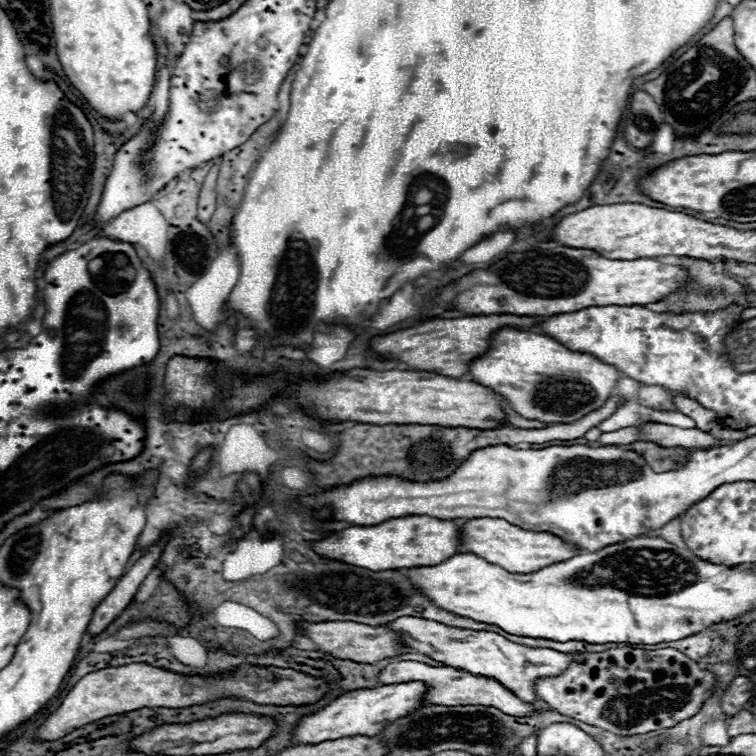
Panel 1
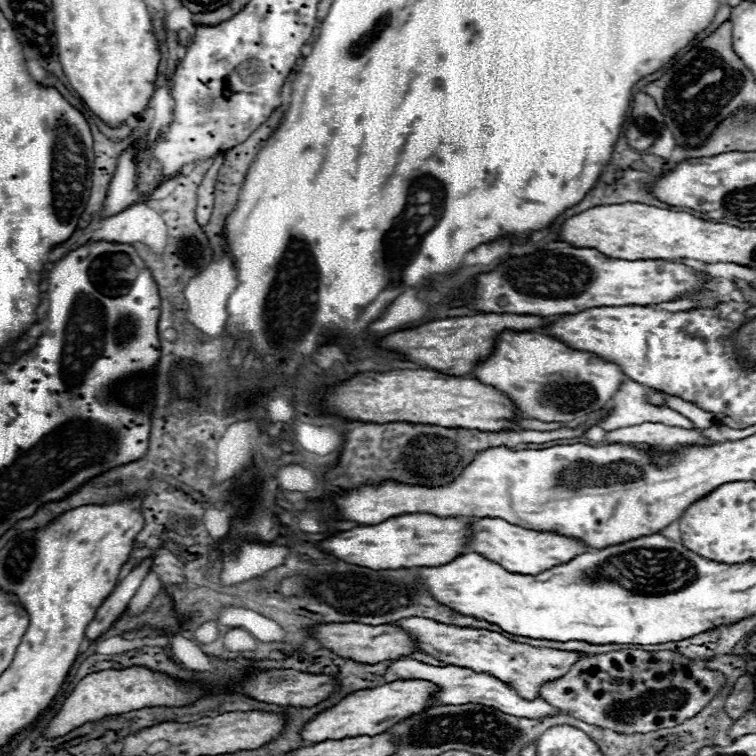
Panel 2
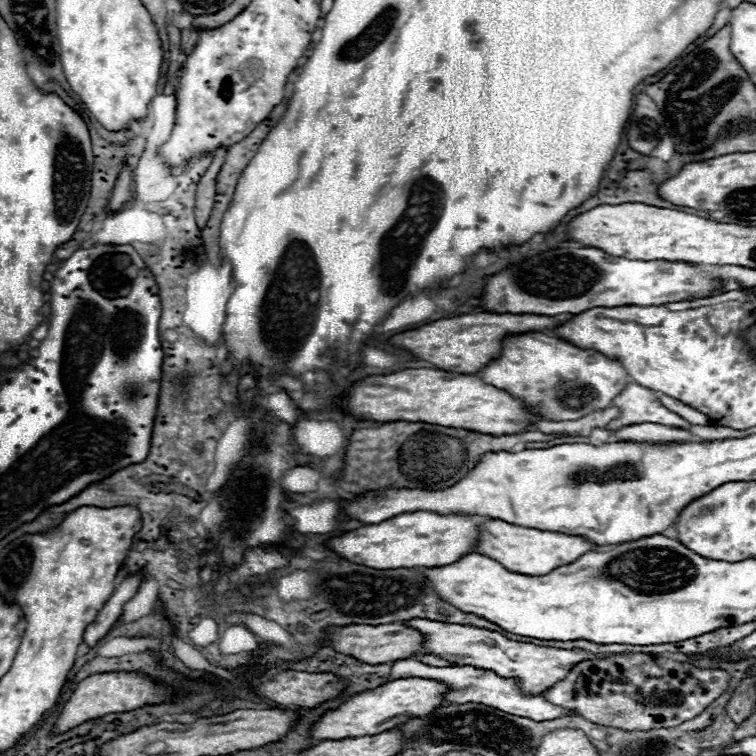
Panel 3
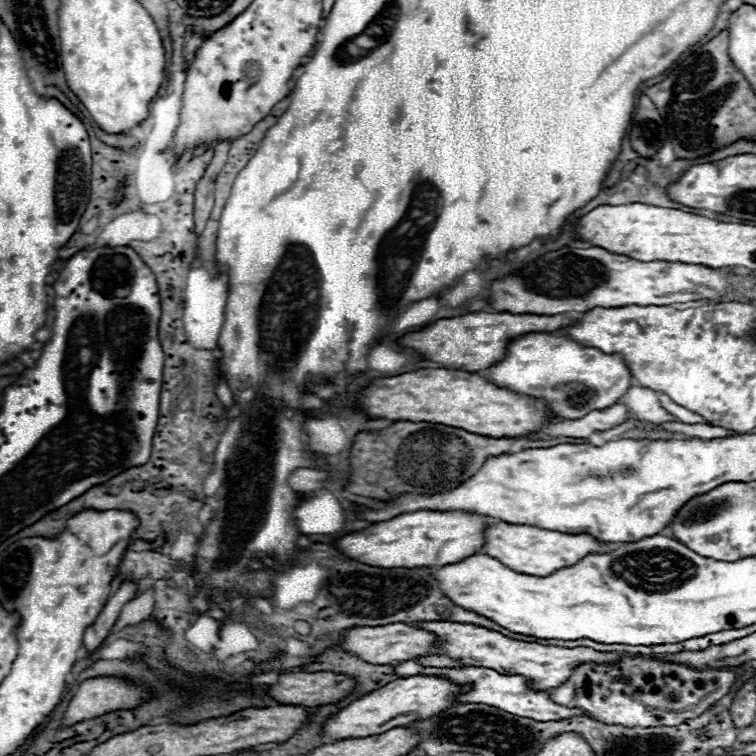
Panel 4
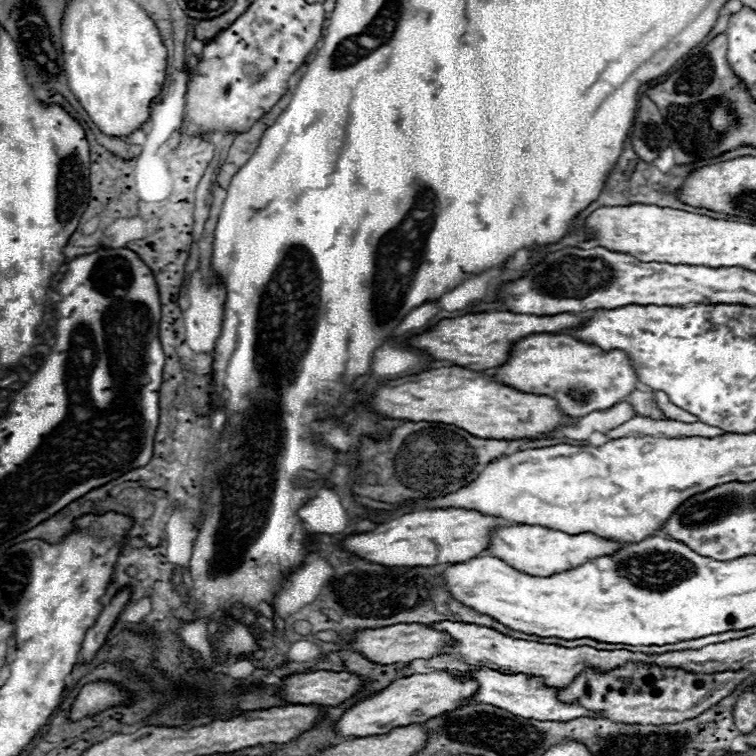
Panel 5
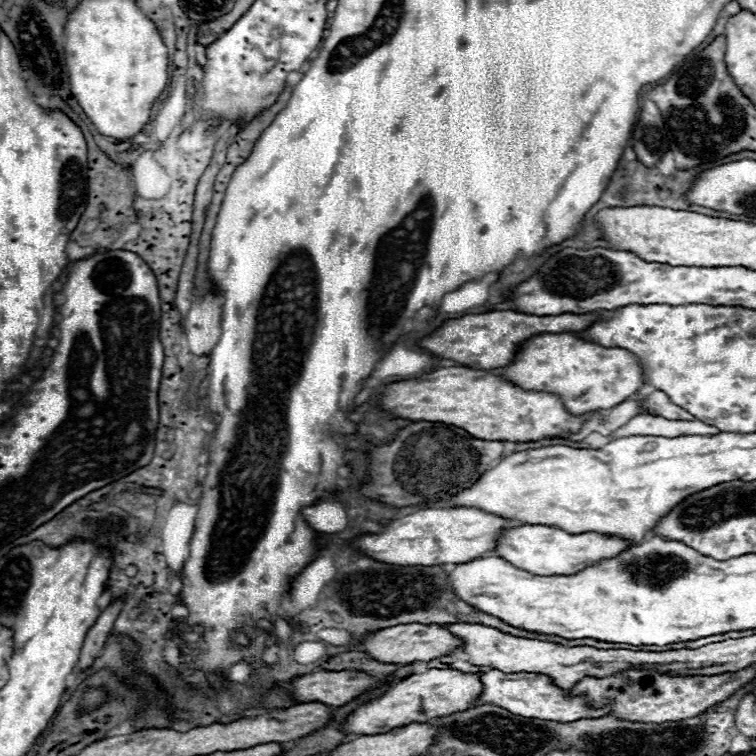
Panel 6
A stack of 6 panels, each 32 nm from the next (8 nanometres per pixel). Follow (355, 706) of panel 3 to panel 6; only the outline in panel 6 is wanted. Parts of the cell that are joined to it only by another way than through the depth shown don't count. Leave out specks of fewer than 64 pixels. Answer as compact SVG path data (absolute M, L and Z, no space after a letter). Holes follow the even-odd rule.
M428 670L424 674L412 674L404 680L394 682L382 696L360 704L342 722L348 734L384 734L392 726L406 726L408 722L426 722L444 714L454 714L456 710L466 710L476 706L476 694L480 694L482 684L478 674L468 674L460 670Z

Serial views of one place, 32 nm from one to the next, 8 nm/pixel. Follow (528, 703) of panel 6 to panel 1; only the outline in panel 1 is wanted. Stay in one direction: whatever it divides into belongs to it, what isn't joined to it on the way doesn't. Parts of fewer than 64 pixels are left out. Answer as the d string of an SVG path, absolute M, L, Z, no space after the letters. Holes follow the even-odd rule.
M390 662L380 674L378 674L380 684L396 684L396 682L424 682L426 684L426 694L424 694L424 704L430 706L494 706L498 710L504 710L506 714L512 716L524 716L532 714L538 708L548 708L544 702L536 704L524 704L520 698L504 688L498 680L488 678L488 676L476 676L468 674L464 670L456 668L446 668L446 666L426 666L422 662Z

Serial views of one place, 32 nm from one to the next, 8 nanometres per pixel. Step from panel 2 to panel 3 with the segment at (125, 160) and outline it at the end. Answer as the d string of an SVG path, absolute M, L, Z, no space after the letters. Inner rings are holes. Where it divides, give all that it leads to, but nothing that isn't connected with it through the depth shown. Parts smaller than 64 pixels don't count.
M126 164L126 166L122 166L122 170L120 170L120 174L116 178L116 184L112 188L112 196L108 200L110 210L120 210L128 200L132 200L130 186L132 186L132 170Z

